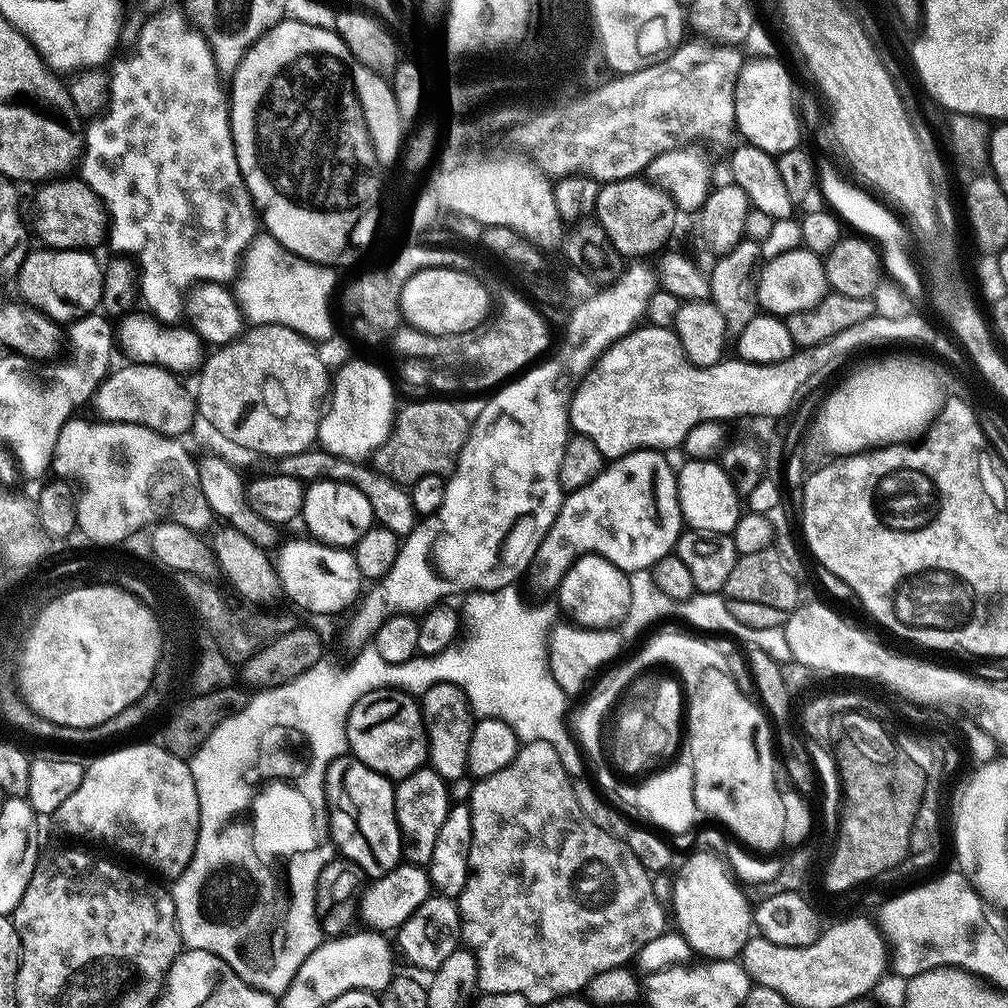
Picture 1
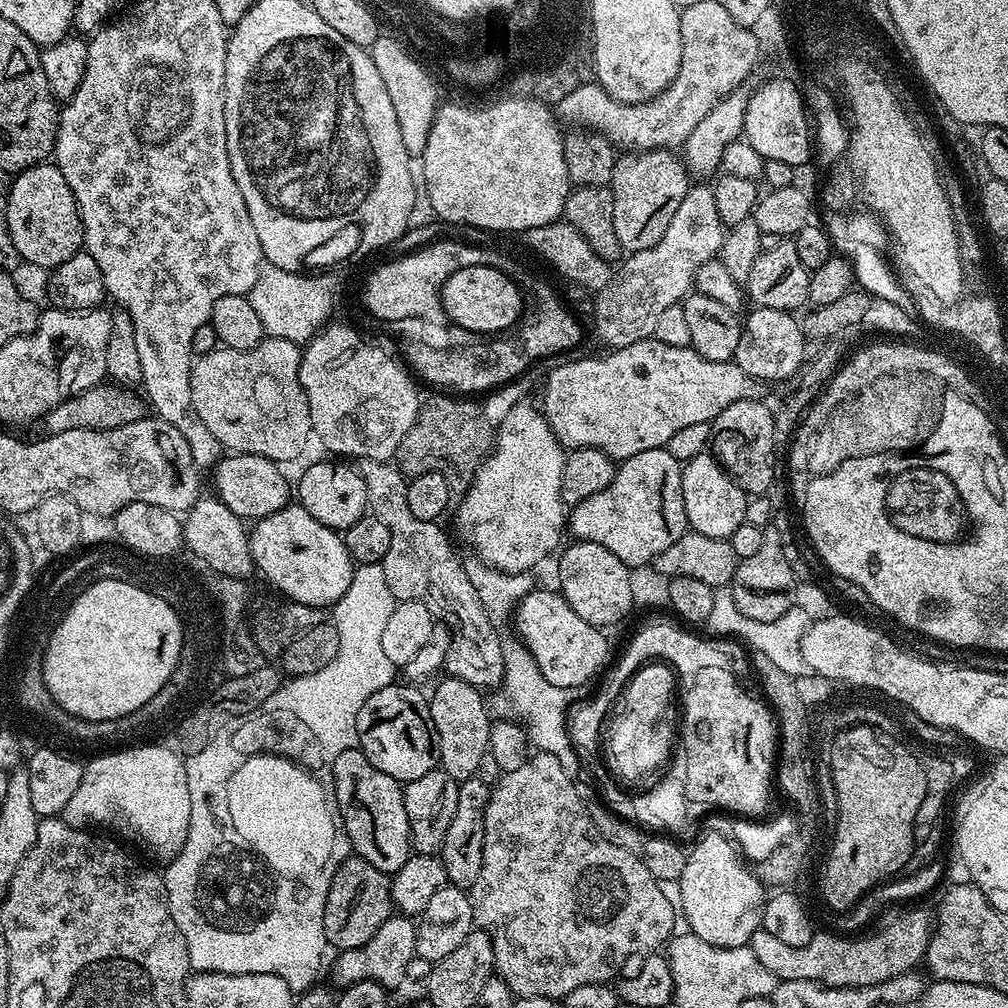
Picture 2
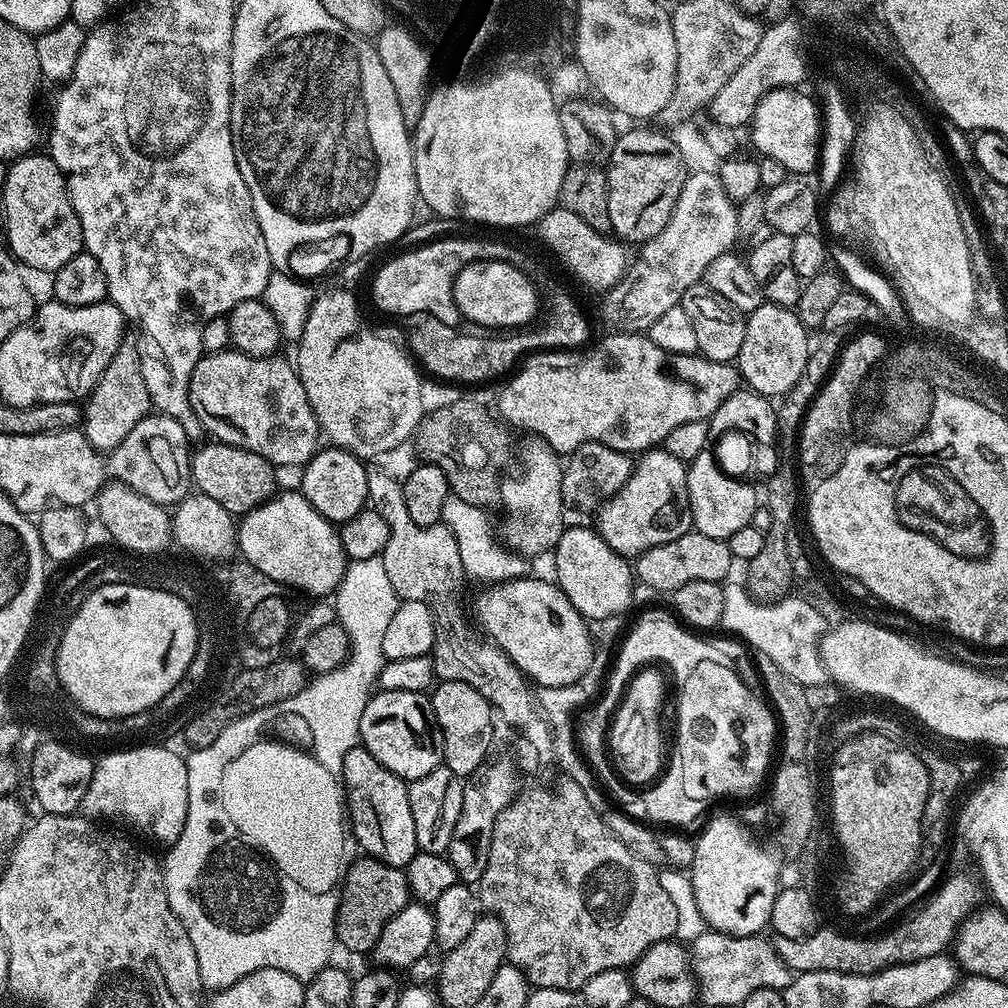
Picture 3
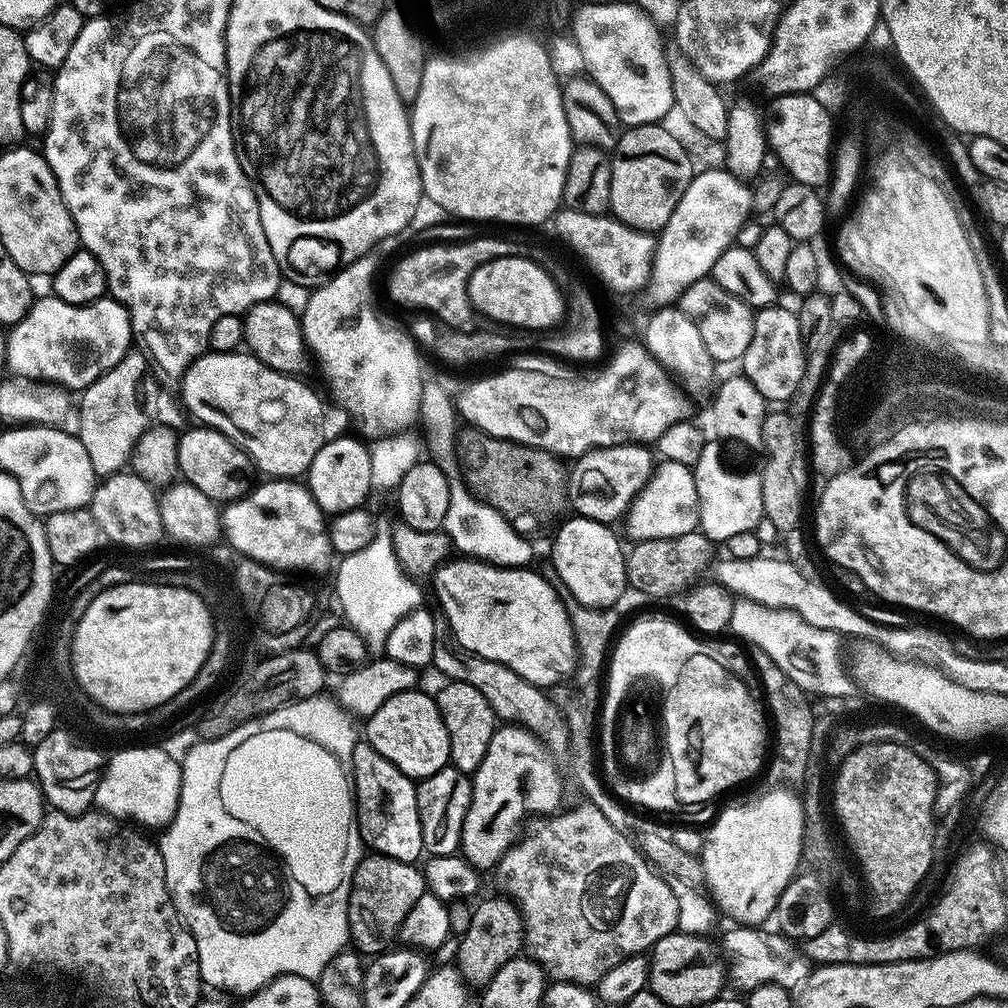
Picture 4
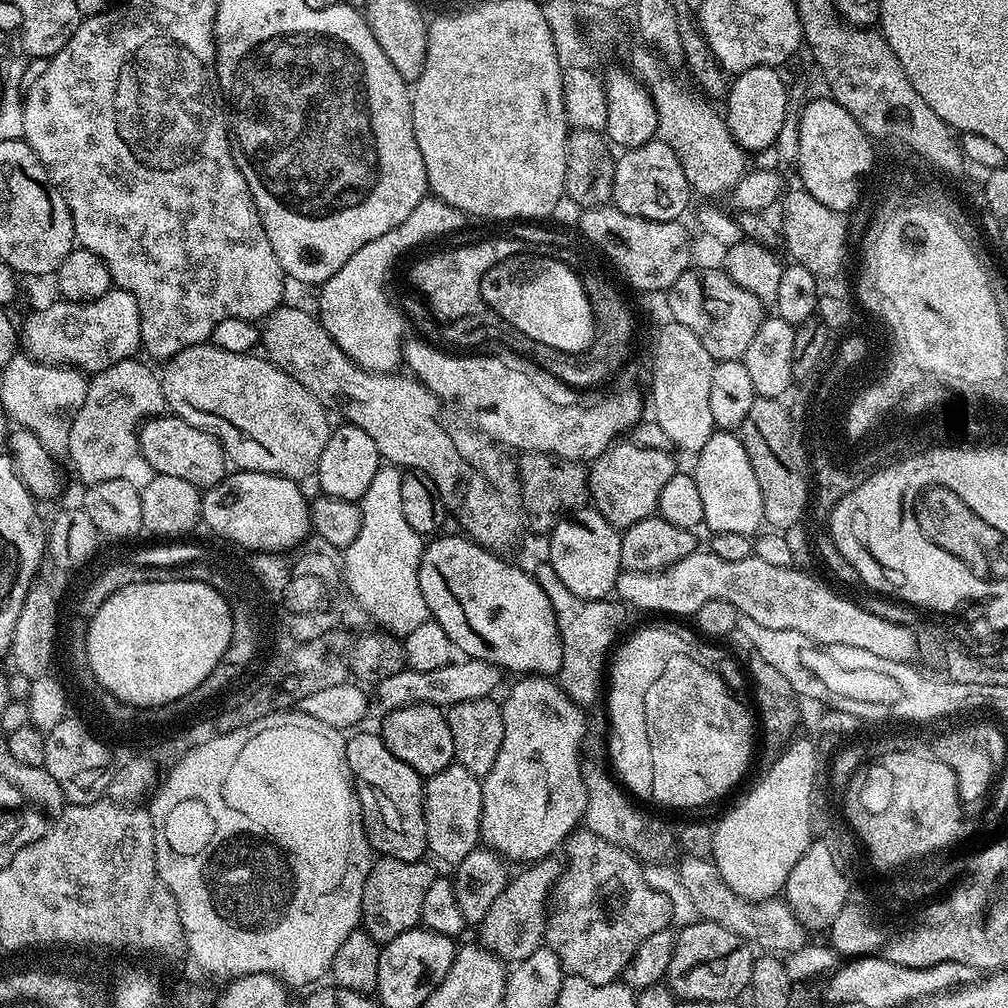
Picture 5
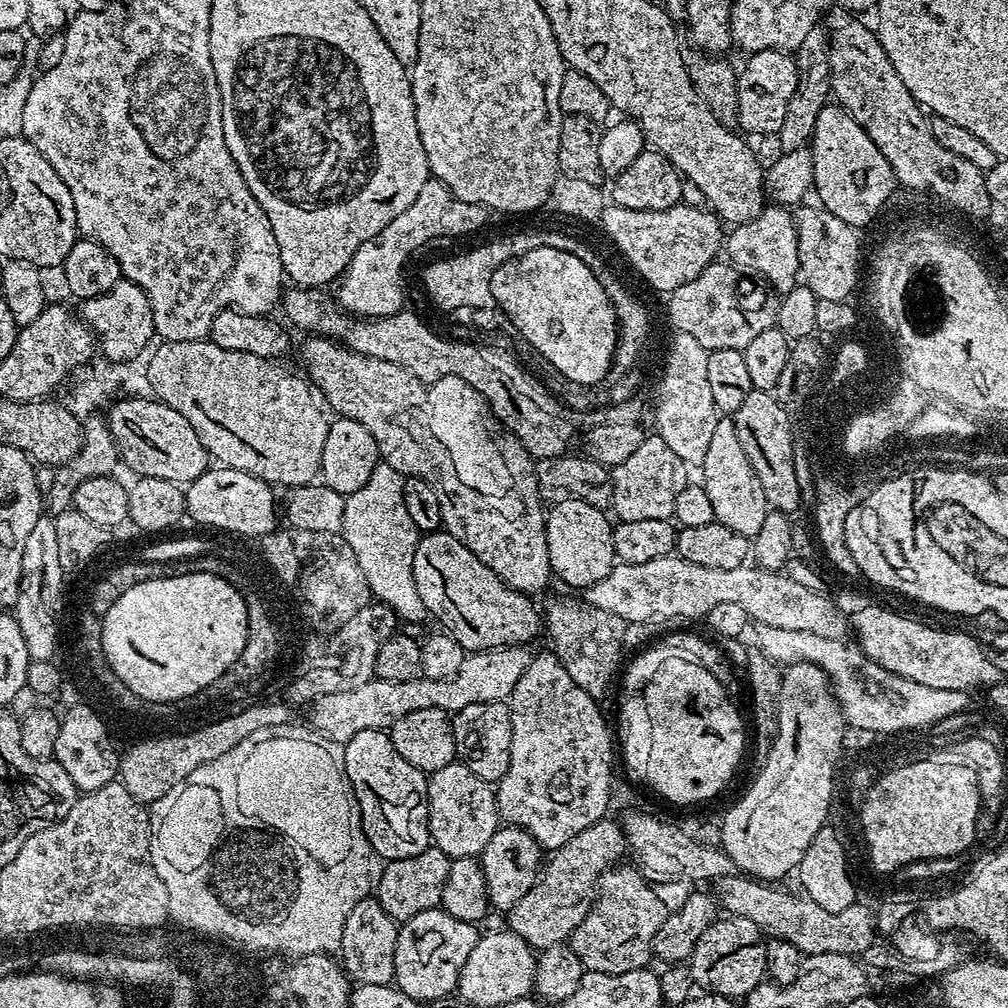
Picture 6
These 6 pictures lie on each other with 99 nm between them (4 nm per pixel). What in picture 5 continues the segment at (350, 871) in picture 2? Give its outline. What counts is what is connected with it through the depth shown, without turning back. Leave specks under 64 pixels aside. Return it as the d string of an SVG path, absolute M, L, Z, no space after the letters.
M393 856L377 859L366 874L366 886L362 886L360 924L376 943L389 944L398 934L406 934L420 924L422 906L426 902L426 890L430 890L434 873L423 859L399 860Z

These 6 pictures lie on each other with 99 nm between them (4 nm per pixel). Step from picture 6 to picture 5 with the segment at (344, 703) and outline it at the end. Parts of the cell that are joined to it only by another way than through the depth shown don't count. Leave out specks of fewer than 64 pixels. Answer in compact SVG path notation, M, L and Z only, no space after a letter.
M460 658L451 664L442 666L438 670L414 670L405 667L403 672L395 672L393 676L383 677L374 692L374 700L380 703L381 713L387 714L395 708L405 708L407 704L435 704L437 706L451 706L466 700L483 700L493 695L492 691L500 684L501 669L488 660L473 660Z

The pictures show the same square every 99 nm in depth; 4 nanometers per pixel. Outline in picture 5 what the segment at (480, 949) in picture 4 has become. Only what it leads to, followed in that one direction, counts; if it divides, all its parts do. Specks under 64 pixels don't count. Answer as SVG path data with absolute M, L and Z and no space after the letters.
M545 858L529 863L525 872L520 872L517 876L515 873L502 890L502 894L494 898L494 906L490 906L490 910L486 910L486 914L478 922L479 943L505 962L530 958L530 954L534 954L534 950L538 950L544 944L546 905L553 895L562 871L561 865L556 865L553 860Z

